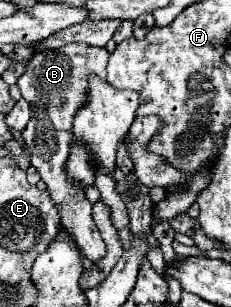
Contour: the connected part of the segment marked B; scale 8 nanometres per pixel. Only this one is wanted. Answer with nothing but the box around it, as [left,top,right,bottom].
[17,44,109,264]

